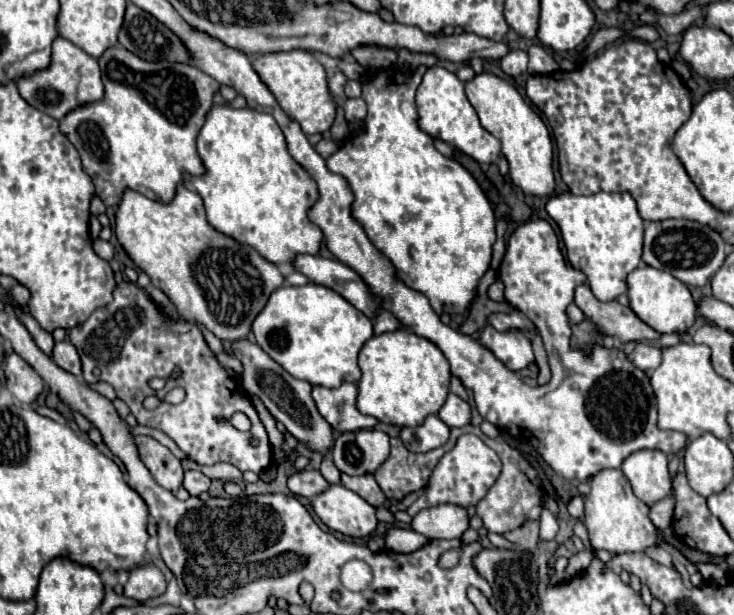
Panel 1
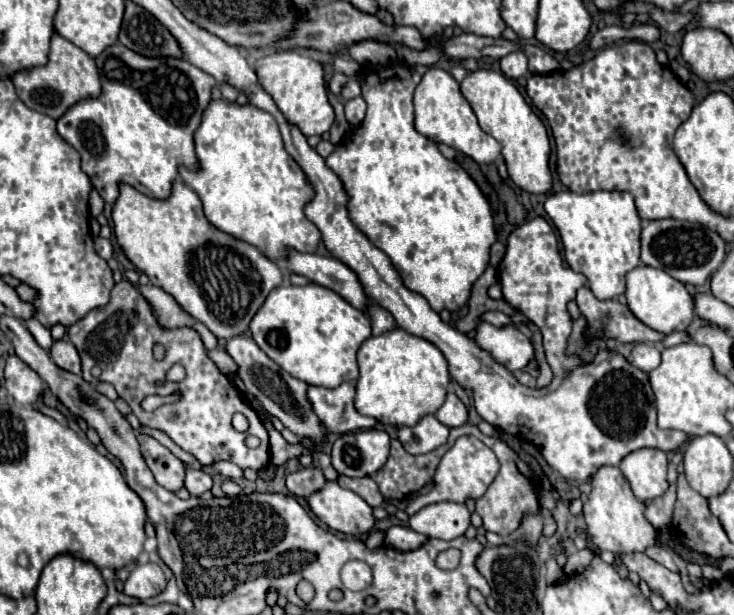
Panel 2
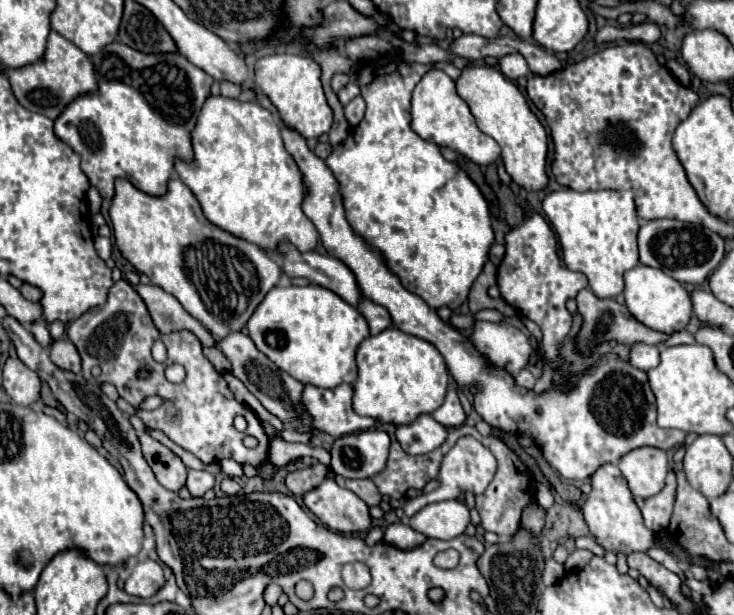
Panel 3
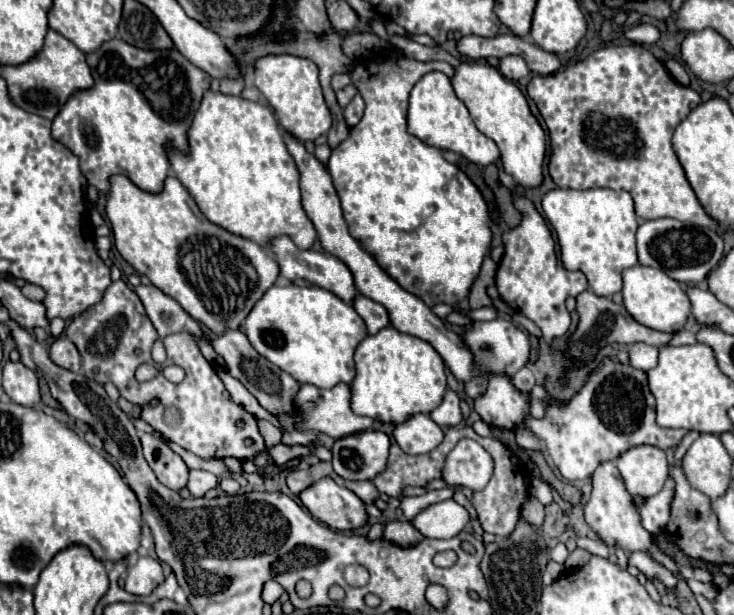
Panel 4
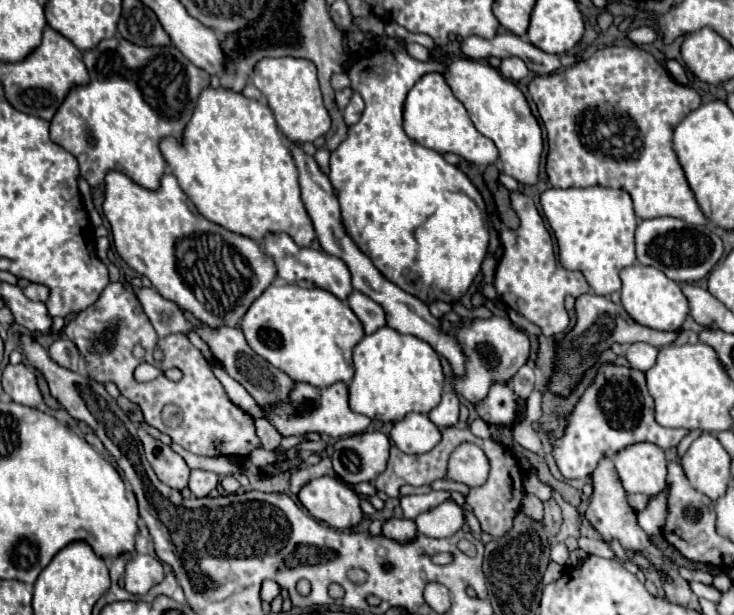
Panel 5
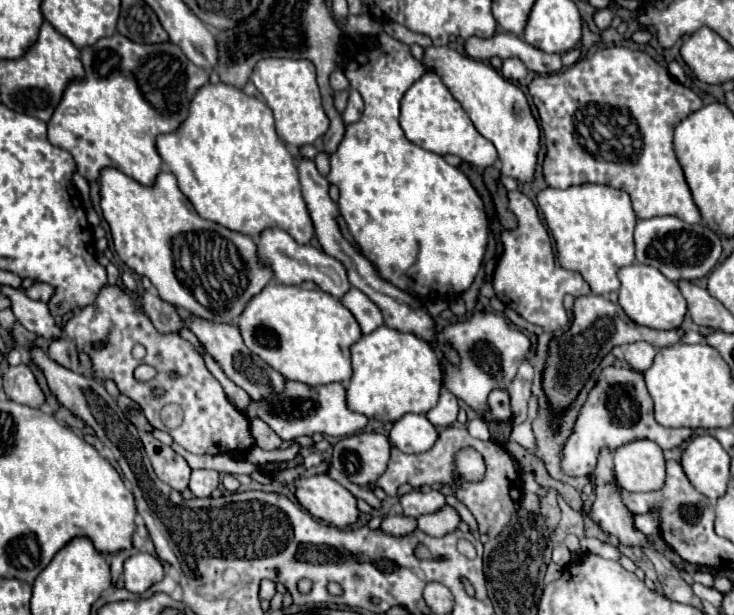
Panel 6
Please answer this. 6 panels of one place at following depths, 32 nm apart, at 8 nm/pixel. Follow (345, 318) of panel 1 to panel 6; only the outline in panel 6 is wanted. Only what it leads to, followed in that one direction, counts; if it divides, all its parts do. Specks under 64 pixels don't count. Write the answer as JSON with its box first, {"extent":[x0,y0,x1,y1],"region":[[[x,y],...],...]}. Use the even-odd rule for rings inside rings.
{"extent":[238,284,362,386],"region":[[[268,284],[250,300],[238,326],[244,344],[266,364],[282,372],[288,380],[312,386],[348,382],[352,376],[350,346],[362,338],[360,324],[338,298],[299,285]]]}

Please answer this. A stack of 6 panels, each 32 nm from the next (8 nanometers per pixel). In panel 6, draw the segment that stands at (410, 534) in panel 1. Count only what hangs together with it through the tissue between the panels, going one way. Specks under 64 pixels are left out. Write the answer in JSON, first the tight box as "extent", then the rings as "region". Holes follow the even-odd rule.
{"extent":[382,516,416,536],"region":[[[388,516],[382,520],[382,532],[388,536],[406,536],[416,530],[416,518]]]}

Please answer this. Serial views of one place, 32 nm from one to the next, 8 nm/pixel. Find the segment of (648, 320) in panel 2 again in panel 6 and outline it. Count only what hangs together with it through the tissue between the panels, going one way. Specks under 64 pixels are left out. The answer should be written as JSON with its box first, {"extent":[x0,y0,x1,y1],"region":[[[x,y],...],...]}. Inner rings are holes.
{"extent":[618,264,688,330],"region":[[[646,264],[626,266],[618,272],[618,278],[622,282],[618,302],[624,308],[624,312],[636,324],[648,326],[654,330],[676,330],[676,328],[680,328],[680,324],[688,312],[688,304],[686,304],[676,282],[668,280],[658,268],[652,268]]]}

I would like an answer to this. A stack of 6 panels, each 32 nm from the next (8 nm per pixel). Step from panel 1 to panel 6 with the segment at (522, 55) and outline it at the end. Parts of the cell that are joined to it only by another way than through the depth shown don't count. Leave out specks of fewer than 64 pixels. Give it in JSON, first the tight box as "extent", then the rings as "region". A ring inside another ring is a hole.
{"extent":[500,58,528,82],"region":[[[508,58],[508,60],[504,60],[504,62],[502,62],[500,72],[502,72],[502,76],[504,76],[504,78],[514,80],[514,82],[516,82],[516,80],[526,78],[526,74],[528,74],[528,70],[526,70],[524,62],[522,62],[522,60],[518,60],[518,58]]]}

